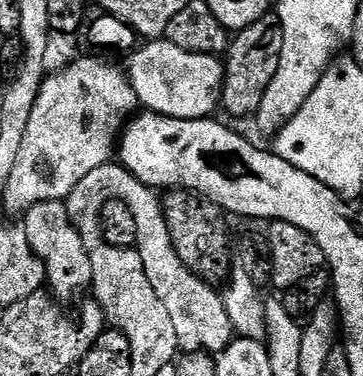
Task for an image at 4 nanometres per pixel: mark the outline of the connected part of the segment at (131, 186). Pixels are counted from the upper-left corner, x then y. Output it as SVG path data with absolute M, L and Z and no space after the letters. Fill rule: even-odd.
M124 177L108 179L111 198L123 200L123 204L127 204L127 208L131 208L131 213L135 215L136 249L141 251L143 272L147 272L147 280L151 280L155 296L159 296L159 300L163 300L167 307L167 313L175 327L178 347L185 352L220 352L227 349L229 343L234 341L235 333L224 297L218 292L216 294L213 291L216 289L210 283L179 258L179 252L175 250L171 232L167 228L162 195L154 187L143 185L138 178Z

